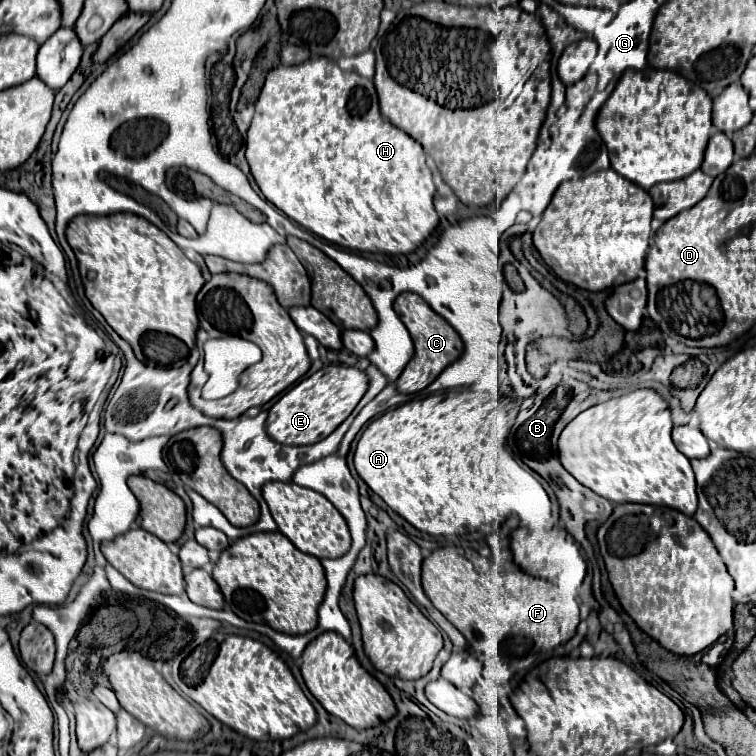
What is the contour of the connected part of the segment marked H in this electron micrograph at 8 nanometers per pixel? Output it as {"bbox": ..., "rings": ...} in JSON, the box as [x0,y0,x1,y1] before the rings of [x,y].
{"bbox":[245,58,439,254],"rings":[[[311,58],[311,60],[307,60],[303,64],[297,64],[297,66],[277,66],[267,74],[265,86],[259,94],[257,104],[255,104],[255,116],[253,116],[253,122],[249,126],[245,146],[247,146],[245,154],[247,154],[247,162],[251,166],[251,174],[257,182],[257,186],[261,188],[263,196],[269,202],[273,202],[279,210],[283,210],[291,220],[295,220],[297,224],[301,224],[309,232],[321,236],[323,240],[327,240],[335,246],[341,246],[341,248],[347,248],[347,250],[357,250],[357,252],[409,254],[415,248],[419,248],[429,238],[429,234],[435,230],[435,226],[439,224],[439,214],[437,214],[435,204],[433,204],[435,184],[433,184],[431,170],[429,170],[427,160],[425,160],[423,146],[417,140],[413,140],[409,134],[405,134],[403,130],[389,124],[381,116],[375,86],[369,78],[363,78],[353,70],[345,72],[337,66],[337,62],[333,62],[329,58]]]}

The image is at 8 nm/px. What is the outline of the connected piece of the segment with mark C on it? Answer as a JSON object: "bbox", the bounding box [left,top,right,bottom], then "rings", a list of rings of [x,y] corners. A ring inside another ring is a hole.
{"bbox":[393,292,463,394],"rings":[[[415,292],[399,294],[393,308],[395,308],[397,316],[401,318],[401,322],[405,324],[405,328],[409,330],[413,344],[415,344],[415,354],[413,354],[411,362],[405,366],[405,370],[401,372],[395,386],[401,394],[415,394],[415,392],[421,392],[423,388],[427,388],[451,362],[455,362],[461,356],[463,342],[457,336],[457,332],[439,314],[435,314],[431,310],[431,306]]]}

